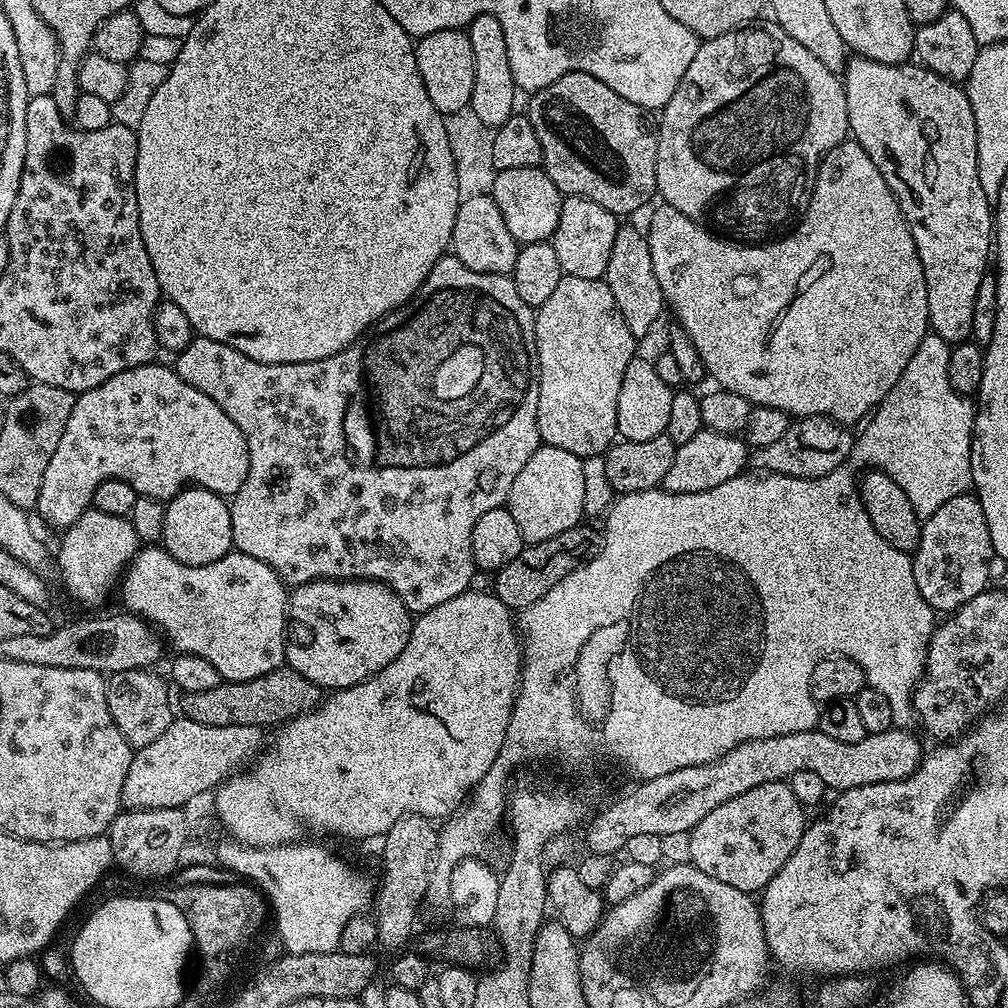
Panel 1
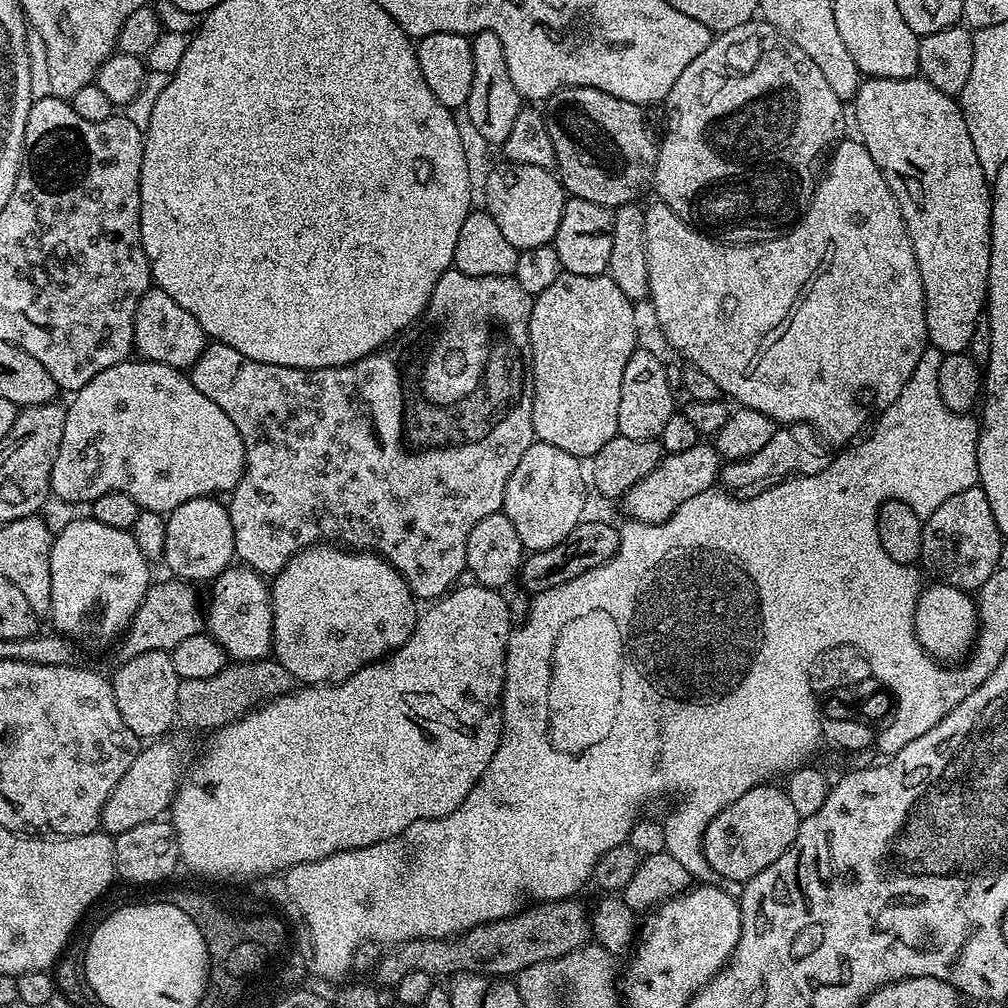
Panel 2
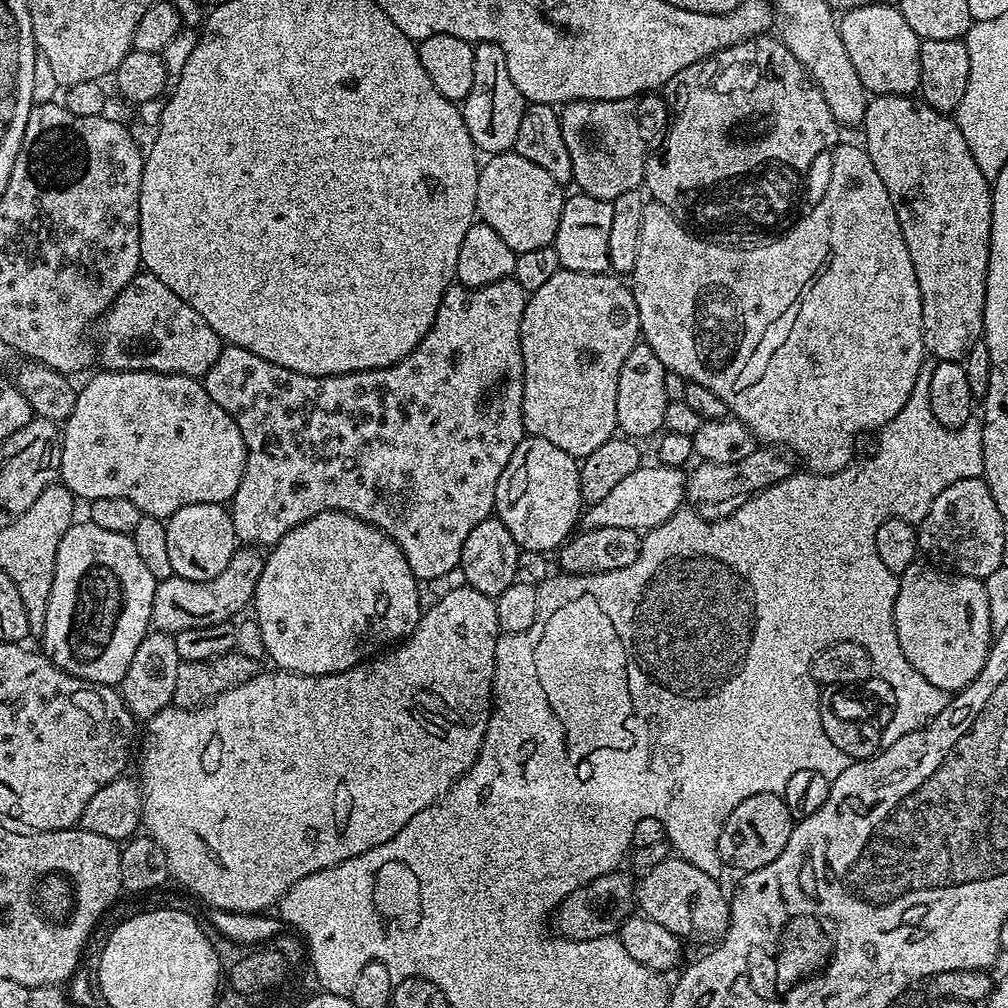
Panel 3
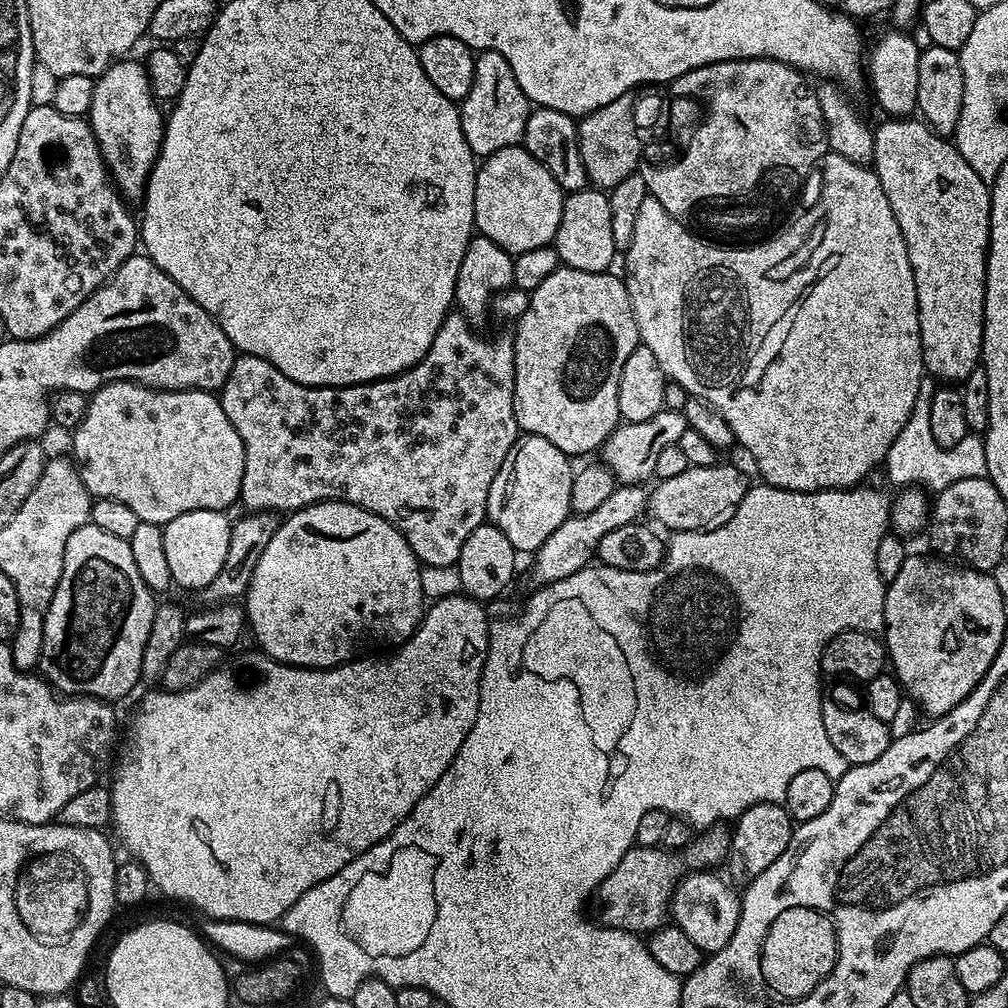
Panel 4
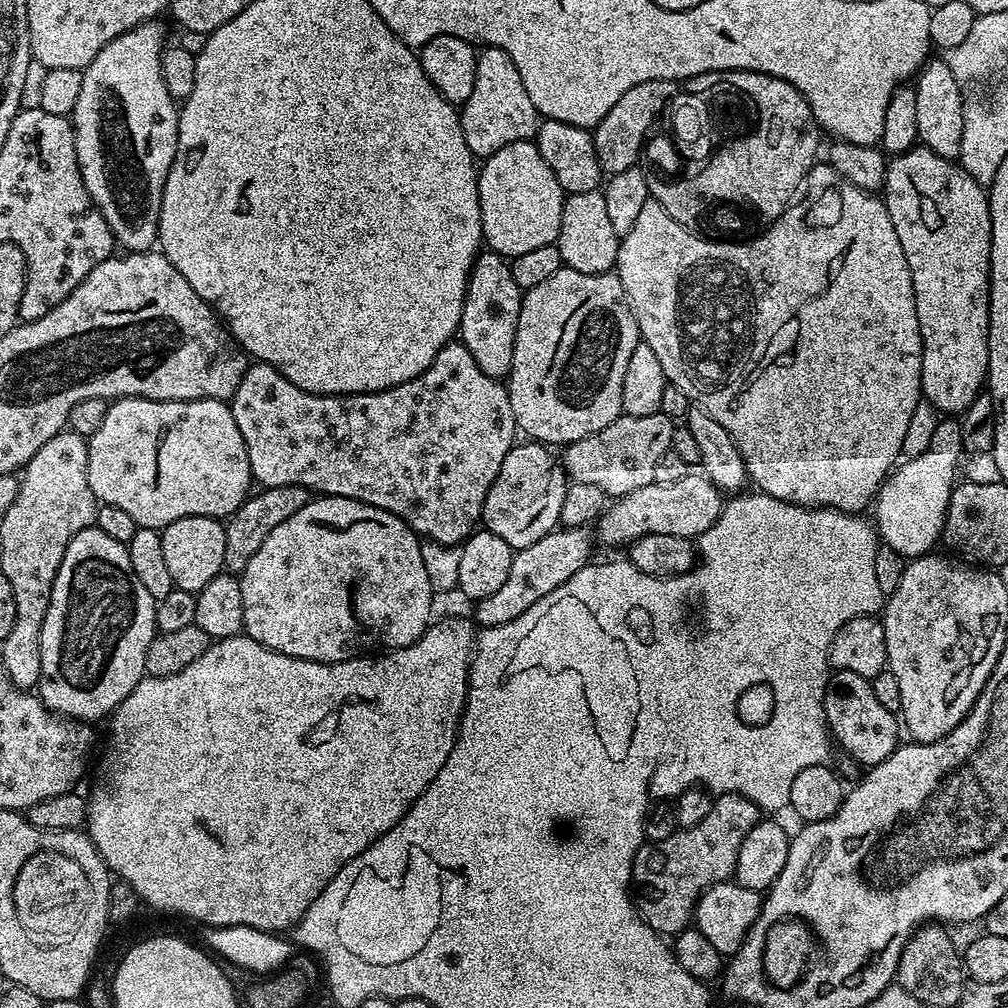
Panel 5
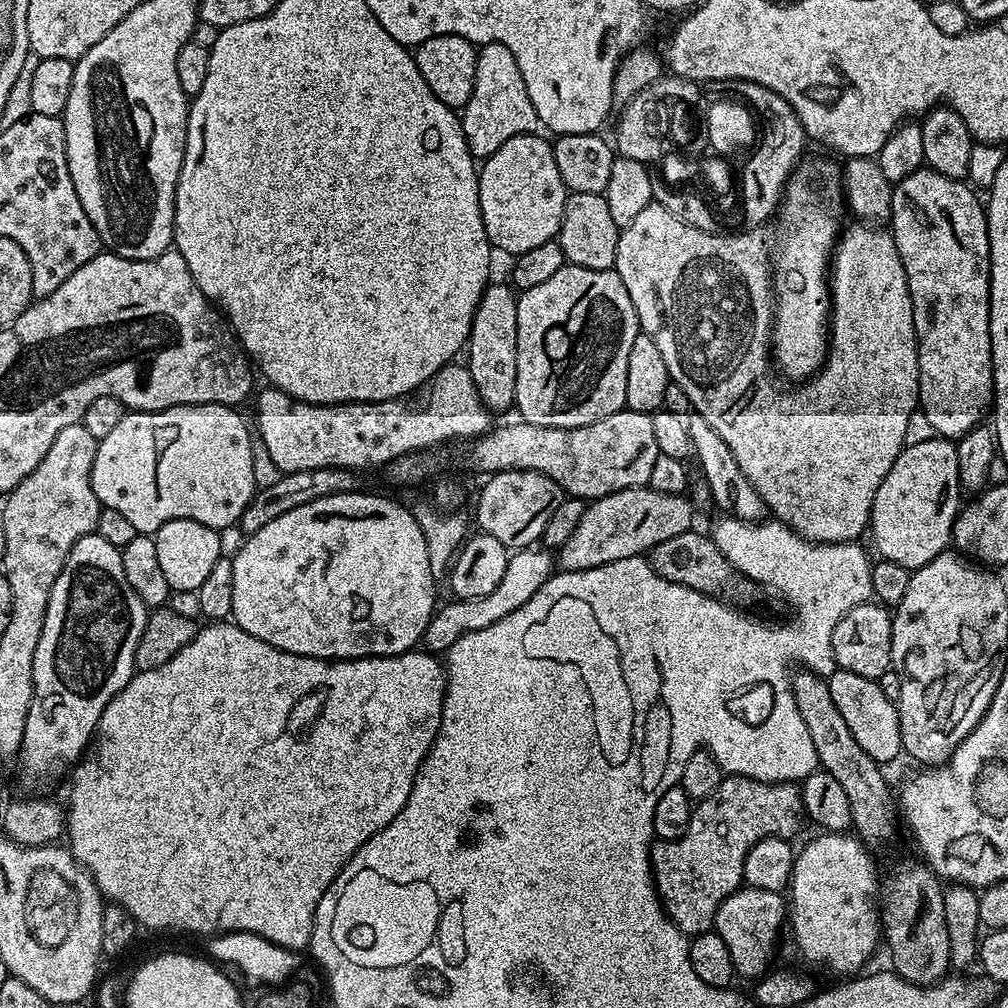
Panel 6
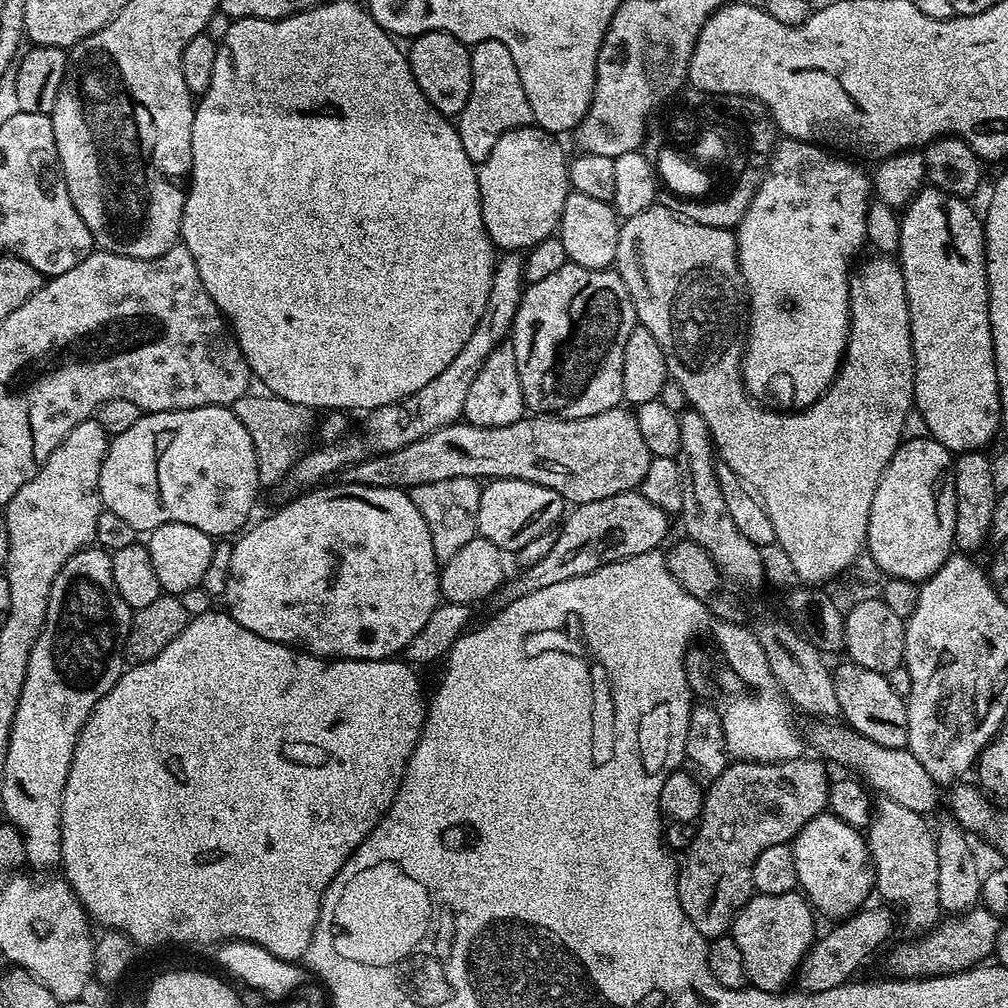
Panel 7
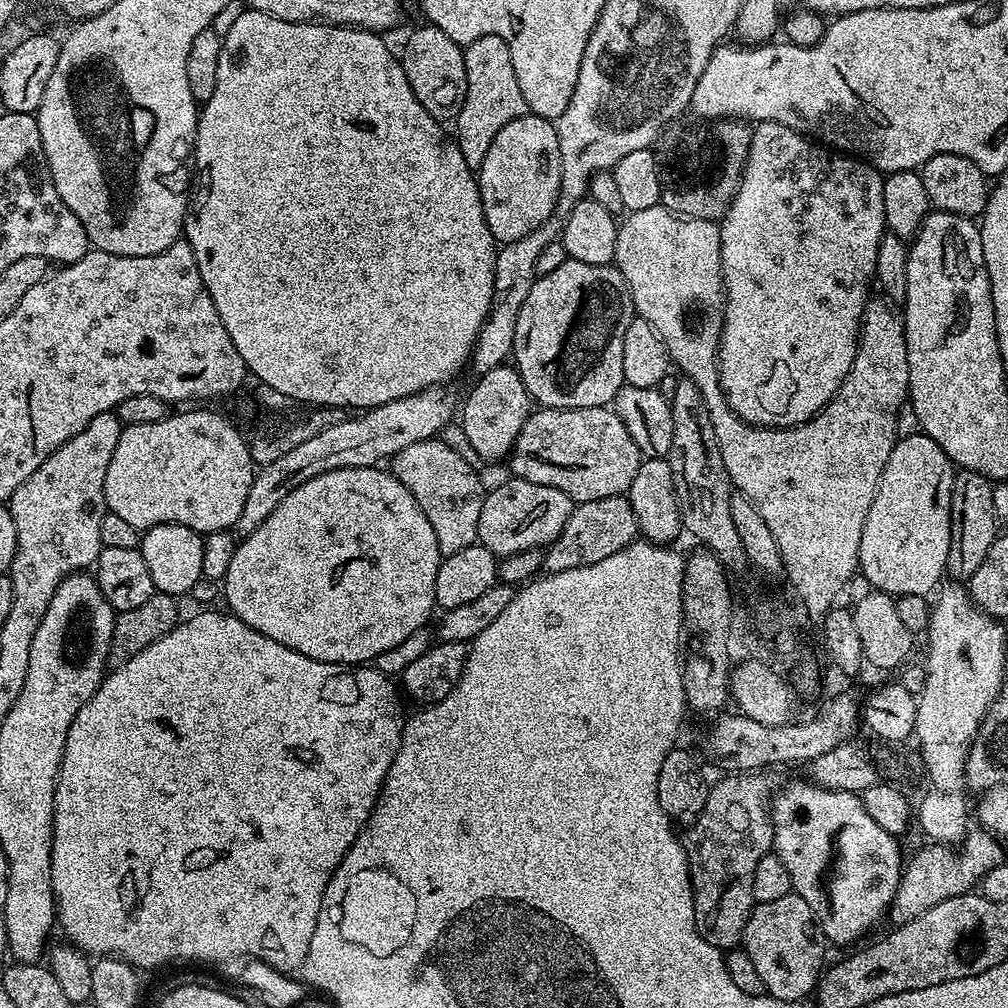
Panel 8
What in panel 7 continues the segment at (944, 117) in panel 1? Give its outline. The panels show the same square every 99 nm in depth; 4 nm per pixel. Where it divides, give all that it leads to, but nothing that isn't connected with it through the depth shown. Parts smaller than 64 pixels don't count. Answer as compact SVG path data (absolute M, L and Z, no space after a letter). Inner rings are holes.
M925 186L921 188L907 208L903 209L900 216L900 251L898 263L900 272L904 276L906 286L906 302L910 310L910 338L912 339L912 353L914 354L914 408L926 418L928 435L942 446L946 446L949 452L959 454L963 452L979 452L987 449L987 444L995 438L1000 427L1000 387L998 386L998 374L994 362L994 342L992 341L992 327L990 326L990 310L988 309L988 258L984 246L984 226L981 217L971 208L969 201L962 196L951 196L942 190Z

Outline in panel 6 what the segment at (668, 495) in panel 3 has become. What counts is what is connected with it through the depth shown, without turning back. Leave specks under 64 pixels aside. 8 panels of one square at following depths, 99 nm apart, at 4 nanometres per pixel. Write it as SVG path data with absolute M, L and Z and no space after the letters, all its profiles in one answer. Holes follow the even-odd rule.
M529 546L513 551L508 557L506 574L502 582L498 582L498 587L490 590L490 594L482 594L482 598L469 600L452 598L449 599L449 604L441 603L437 607L424 631L423 651L433 654L447 653L451 644L458 642L458 638L462 638L462 634L474 630L486 630L486 626L494 626L494 622L502 622L506 614L514 614L518 606L526 606L526 602L530 602L530 598L534 598L534 594L542 590L542 586L552 575L554 575L554 556L551 551L540 546Z

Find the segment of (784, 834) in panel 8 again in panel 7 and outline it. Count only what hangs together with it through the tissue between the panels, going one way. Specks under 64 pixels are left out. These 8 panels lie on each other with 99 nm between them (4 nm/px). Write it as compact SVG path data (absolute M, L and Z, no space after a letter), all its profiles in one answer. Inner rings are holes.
M831 811L819 812L791 841L794 854L794 870L798 870L798 888L809 904L821 917L836 916L847 918L853 912L865 907L868 895L873 895L876 886L876 868L872 864L872 854L868 849L865 833L861 829L842 822L842 818L833 816Z

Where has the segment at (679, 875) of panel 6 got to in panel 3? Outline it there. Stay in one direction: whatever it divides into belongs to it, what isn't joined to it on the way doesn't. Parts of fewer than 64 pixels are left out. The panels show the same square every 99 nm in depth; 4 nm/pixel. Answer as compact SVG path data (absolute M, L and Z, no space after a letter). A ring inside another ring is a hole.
M624 870L607 872L605 876L594 878L586 886L571 892L562 903L560 903L554 913L555 931L566 940L593 940L603 936L611 936L619 933L620 925L633 915L634 912L634 880L624 873Z

